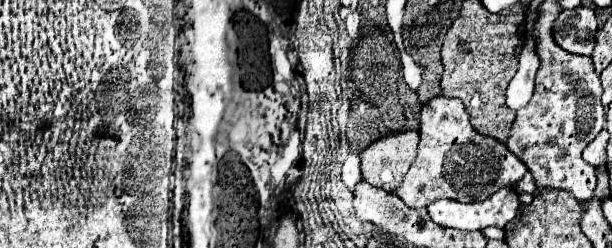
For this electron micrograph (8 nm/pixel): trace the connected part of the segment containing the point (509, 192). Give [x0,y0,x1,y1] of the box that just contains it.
[429,187,519,231]

